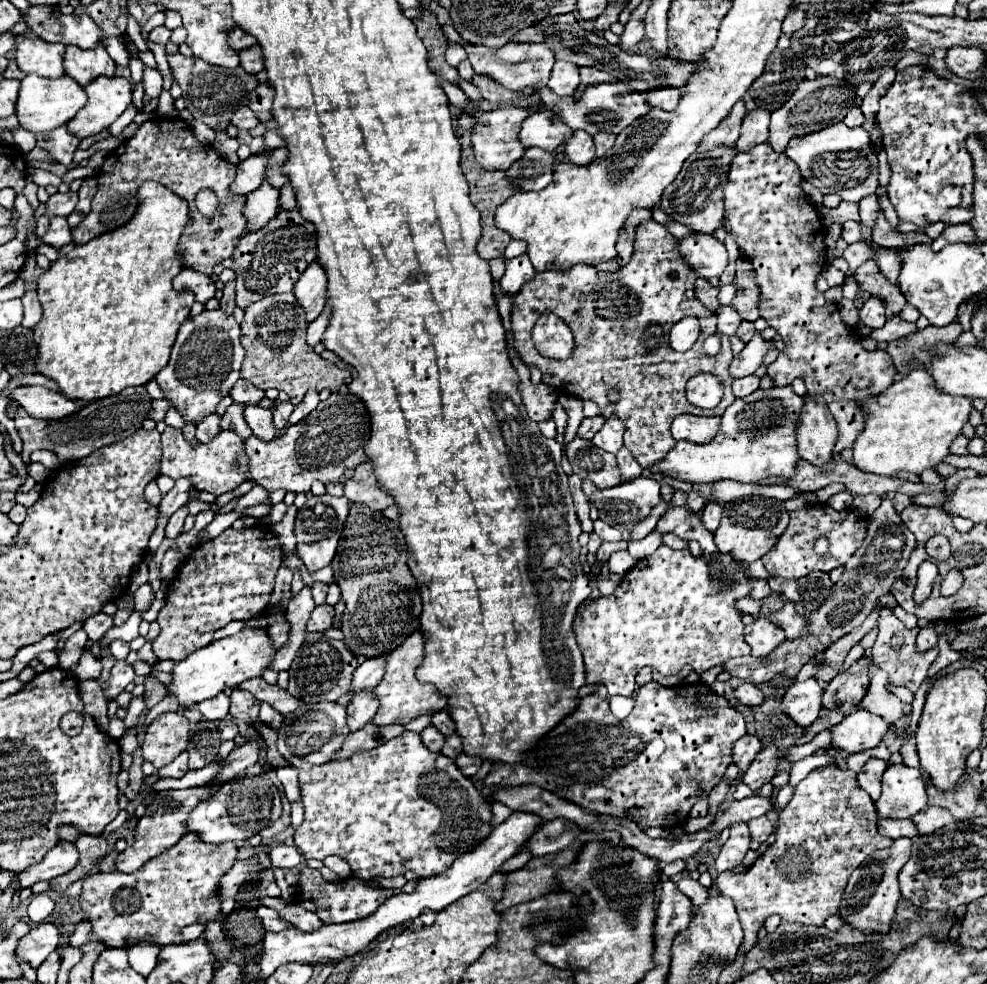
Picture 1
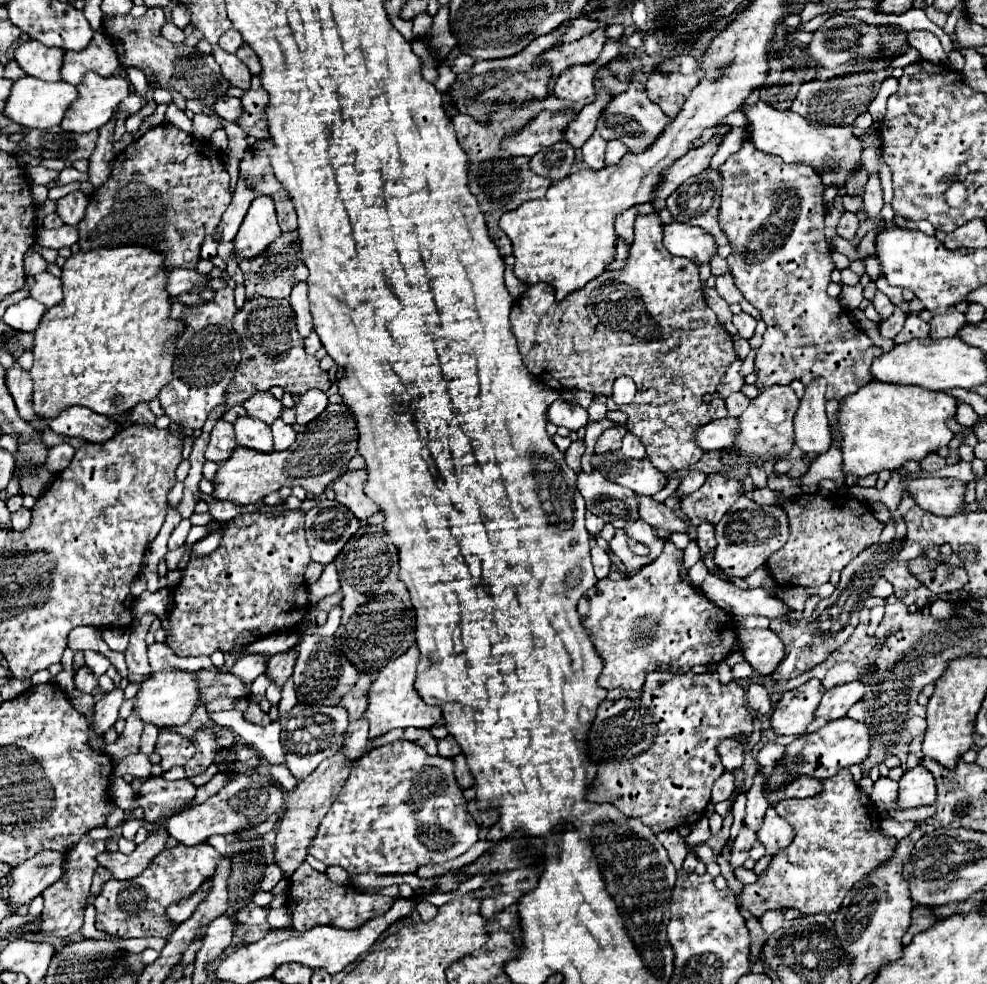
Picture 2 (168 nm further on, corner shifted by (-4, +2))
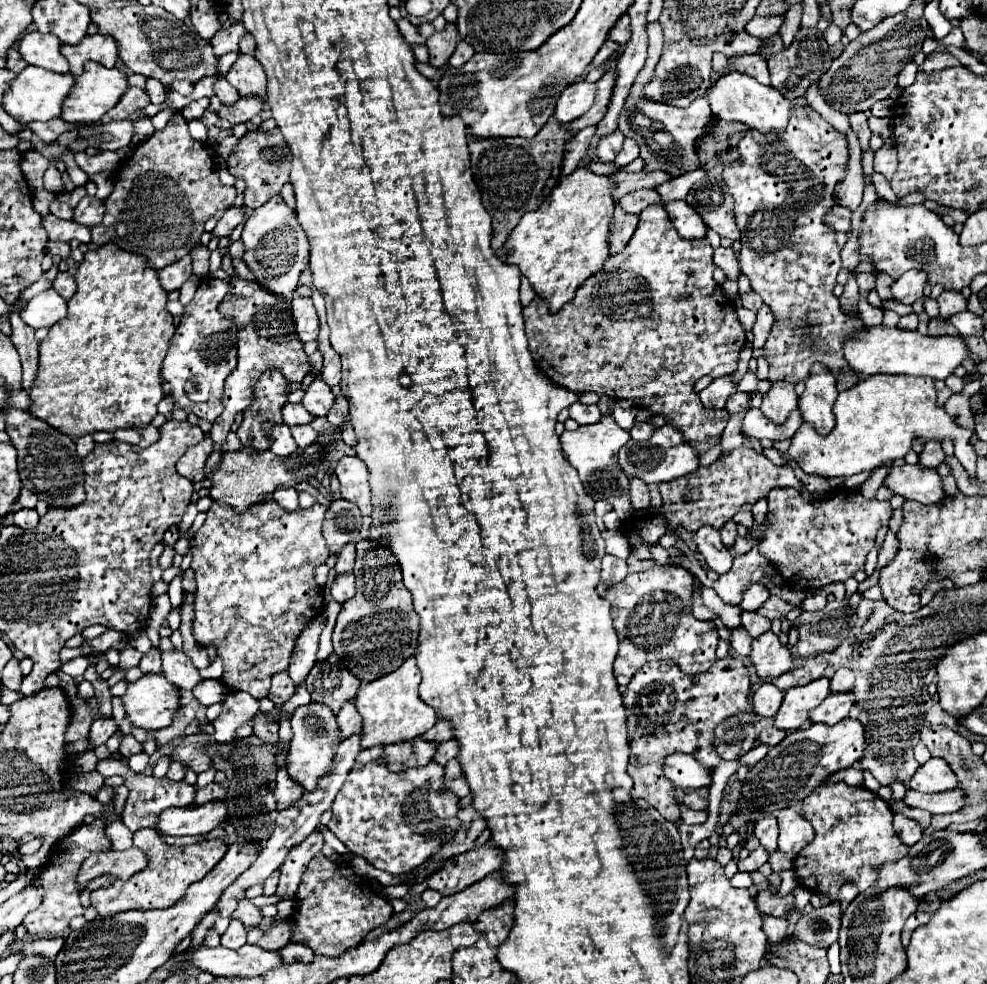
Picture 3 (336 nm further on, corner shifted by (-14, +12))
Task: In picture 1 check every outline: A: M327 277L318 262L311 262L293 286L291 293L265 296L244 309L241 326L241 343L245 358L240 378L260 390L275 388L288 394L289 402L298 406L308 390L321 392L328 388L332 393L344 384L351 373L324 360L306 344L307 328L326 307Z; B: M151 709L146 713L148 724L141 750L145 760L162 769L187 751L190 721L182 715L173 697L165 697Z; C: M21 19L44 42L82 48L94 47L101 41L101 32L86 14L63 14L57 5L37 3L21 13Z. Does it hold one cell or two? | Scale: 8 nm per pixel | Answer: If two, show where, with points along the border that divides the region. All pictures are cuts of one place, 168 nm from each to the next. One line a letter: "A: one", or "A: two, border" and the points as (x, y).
A: two, border (291, 293), (304, 311), (304, 320), (308, 324)
B: two, border (179, 711), (162, 712), (148, 724)
C: one

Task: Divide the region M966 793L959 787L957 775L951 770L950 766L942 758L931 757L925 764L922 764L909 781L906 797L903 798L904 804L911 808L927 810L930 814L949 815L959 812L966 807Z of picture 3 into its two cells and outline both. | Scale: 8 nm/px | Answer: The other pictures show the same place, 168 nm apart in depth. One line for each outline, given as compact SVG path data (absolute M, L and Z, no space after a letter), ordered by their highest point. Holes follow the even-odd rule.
M931 757L909 781L909 789L920 793L938 793L959 787L957 775L942 758Z
M962 787L953 788L938 793L920 793L907 789L904 804L911 808L927 810L930 814L949 815L959 812L966 807L966 793Z

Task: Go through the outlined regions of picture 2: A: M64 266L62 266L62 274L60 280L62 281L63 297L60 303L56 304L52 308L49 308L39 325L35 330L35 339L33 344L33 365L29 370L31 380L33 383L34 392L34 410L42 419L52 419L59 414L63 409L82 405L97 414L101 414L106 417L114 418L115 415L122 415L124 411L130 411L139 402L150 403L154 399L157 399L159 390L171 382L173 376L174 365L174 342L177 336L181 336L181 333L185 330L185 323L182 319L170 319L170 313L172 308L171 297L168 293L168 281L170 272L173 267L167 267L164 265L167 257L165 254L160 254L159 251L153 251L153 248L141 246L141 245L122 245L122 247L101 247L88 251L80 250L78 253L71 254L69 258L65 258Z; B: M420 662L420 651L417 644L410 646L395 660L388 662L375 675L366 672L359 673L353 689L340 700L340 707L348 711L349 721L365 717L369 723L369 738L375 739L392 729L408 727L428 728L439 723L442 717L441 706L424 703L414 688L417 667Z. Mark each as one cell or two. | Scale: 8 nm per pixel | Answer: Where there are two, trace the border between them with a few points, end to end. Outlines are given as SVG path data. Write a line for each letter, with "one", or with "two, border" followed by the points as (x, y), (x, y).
A: one
B: two, border (374, 676), (369, 685), (368, 702), (363, 716)

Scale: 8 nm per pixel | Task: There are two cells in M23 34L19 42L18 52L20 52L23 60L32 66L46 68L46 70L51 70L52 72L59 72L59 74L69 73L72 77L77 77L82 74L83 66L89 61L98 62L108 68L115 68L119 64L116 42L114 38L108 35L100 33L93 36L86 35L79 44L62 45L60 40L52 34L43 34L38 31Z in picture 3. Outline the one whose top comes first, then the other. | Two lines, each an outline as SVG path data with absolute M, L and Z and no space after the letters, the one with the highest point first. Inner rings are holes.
M38 31L23 34L18 52L27 64L59 74L69 73L69 62L60 52L63 45L58 38Z
M94 34L86 35L79 44L64 44L60 50L62 56L69 62L69 74L80 76L86 62L93 61L108 68L115 68L119 64L119 56L114 38Z

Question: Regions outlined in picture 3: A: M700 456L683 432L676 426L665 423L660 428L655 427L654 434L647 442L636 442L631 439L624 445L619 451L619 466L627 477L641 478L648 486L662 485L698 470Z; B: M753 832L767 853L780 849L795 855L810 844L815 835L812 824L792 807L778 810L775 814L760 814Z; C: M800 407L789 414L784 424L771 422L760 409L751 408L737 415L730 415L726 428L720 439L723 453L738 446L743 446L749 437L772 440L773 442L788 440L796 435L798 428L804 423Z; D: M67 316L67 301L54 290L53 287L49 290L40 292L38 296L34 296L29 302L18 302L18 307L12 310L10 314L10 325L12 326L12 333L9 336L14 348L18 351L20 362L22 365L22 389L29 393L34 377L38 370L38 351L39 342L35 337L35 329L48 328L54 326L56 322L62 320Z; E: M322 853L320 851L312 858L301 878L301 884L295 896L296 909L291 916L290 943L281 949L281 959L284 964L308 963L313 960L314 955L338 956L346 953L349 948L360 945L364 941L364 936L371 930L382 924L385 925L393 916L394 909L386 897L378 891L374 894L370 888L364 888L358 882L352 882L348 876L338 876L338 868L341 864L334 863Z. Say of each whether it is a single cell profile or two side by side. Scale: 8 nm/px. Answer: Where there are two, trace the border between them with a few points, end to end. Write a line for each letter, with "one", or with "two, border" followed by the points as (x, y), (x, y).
A: one
B: two, border (774, 814), (778, 827), (777, 846), (779, 848)
C: two, border (746, 411), (740, 429), (746, 441)
D: two, border (27, 303), (20, 312), (20, 316), (23, 321), (35, 328)
E: two, border (290, 941), (305, 943), (314, 954)

